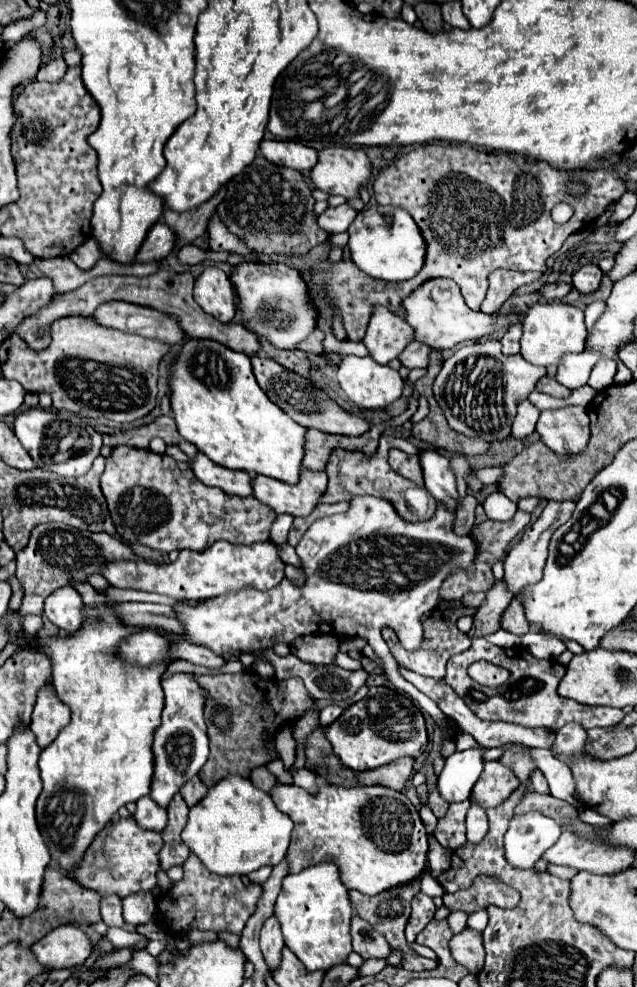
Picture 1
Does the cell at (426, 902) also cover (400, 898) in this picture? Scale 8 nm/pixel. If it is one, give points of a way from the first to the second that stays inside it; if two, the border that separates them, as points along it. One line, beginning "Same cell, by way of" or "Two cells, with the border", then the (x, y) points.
Two cells, with the border (409, 943), (405, 937), (405, 927), (411, 914), (412, 900), (421, 892)

